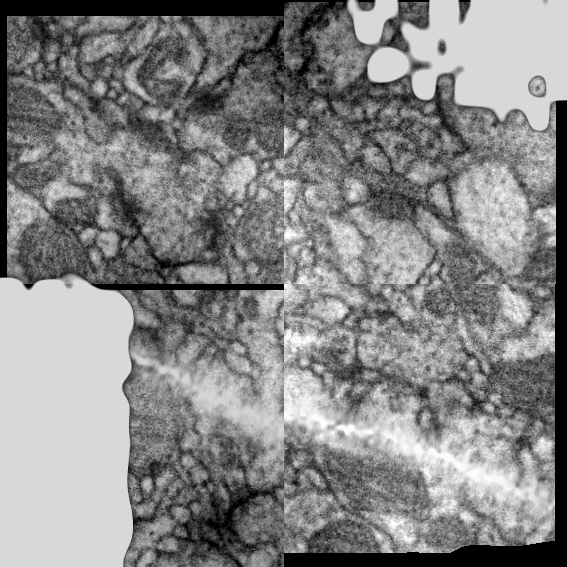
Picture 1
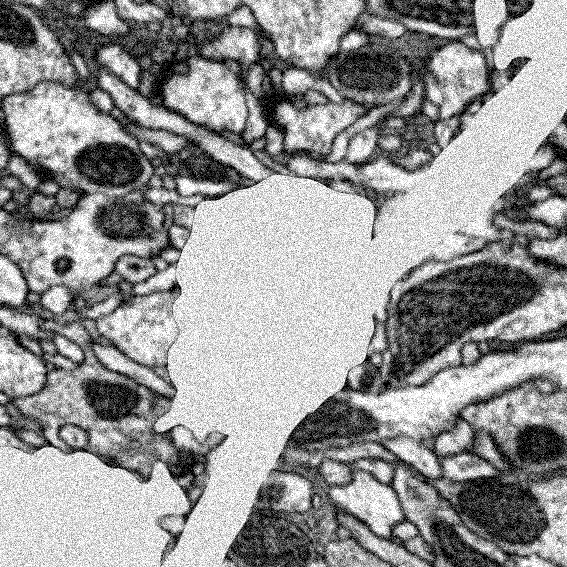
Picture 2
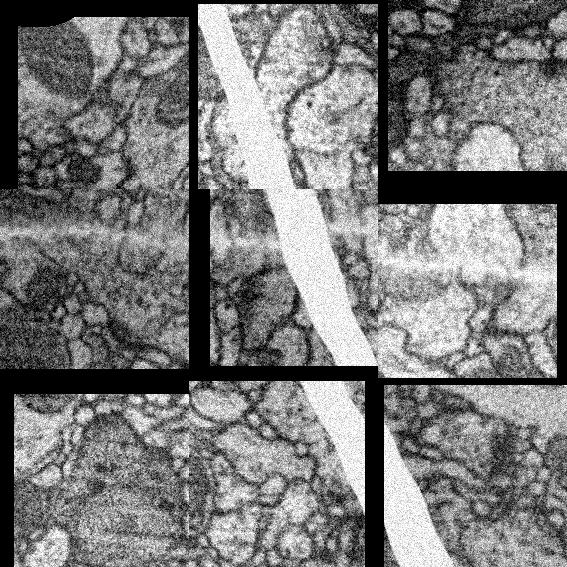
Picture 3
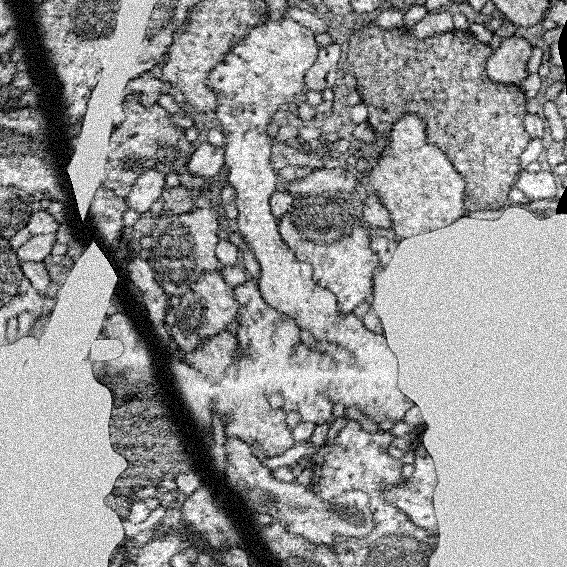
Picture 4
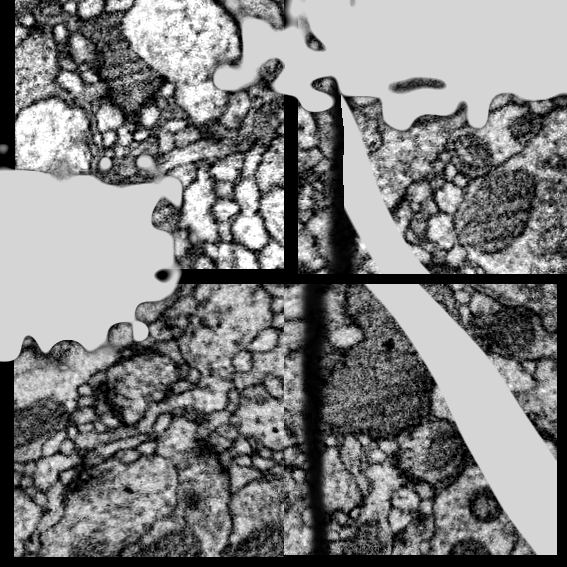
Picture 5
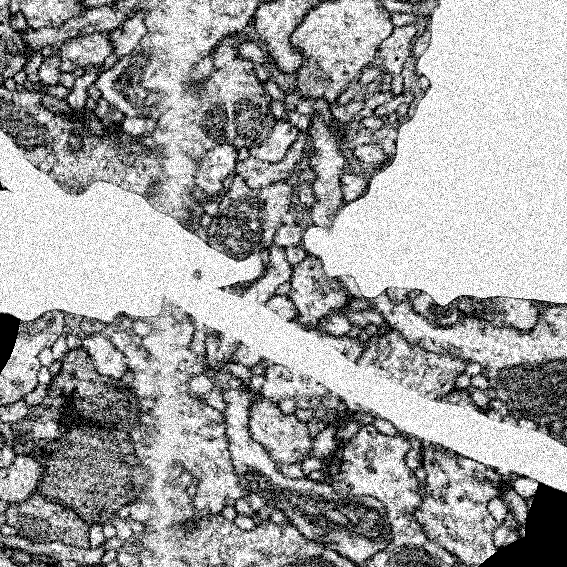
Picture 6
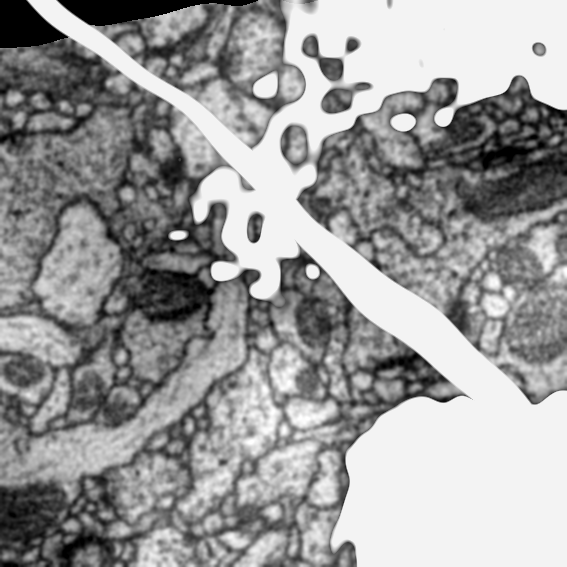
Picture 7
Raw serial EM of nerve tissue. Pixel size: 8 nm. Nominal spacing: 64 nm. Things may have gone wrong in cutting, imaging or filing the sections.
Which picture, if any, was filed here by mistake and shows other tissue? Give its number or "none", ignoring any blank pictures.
2

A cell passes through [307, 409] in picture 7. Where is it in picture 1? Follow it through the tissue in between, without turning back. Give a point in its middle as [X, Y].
[285, 296]

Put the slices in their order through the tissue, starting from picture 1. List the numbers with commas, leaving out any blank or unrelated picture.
1, 6, 4, 7, 3, 5

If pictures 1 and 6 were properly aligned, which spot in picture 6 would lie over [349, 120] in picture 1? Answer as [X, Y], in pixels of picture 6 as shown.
[346, 118]

